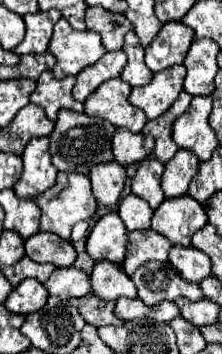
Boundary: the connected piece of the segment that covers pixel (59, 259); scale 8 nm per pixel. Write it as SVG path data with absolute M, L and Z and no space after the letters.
M39 232L39 234L31 236L29 240L25 240L25 254L33 262L39 262L39 264L51 262L57 268L69 268L69 266L73 266L75 258L77 258L71 242L59 238L57 234L51 234L51 232Z

